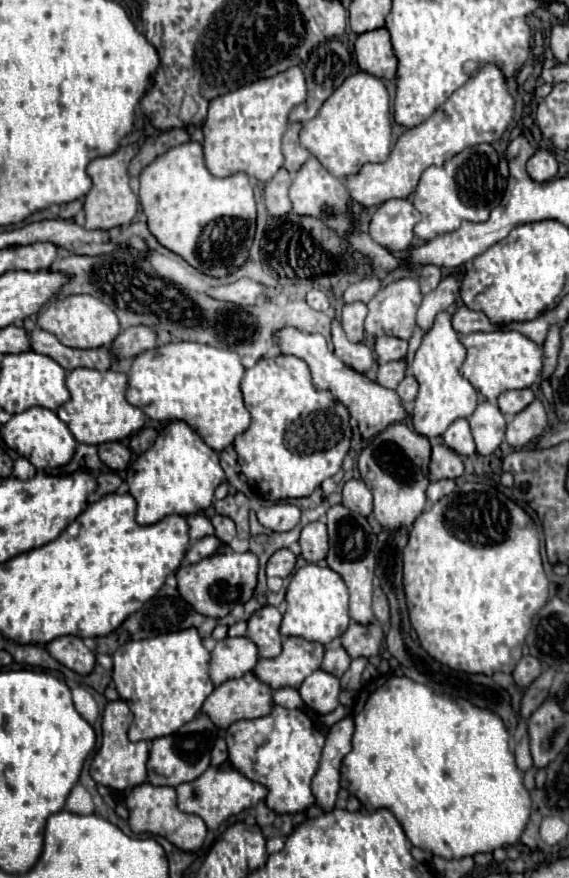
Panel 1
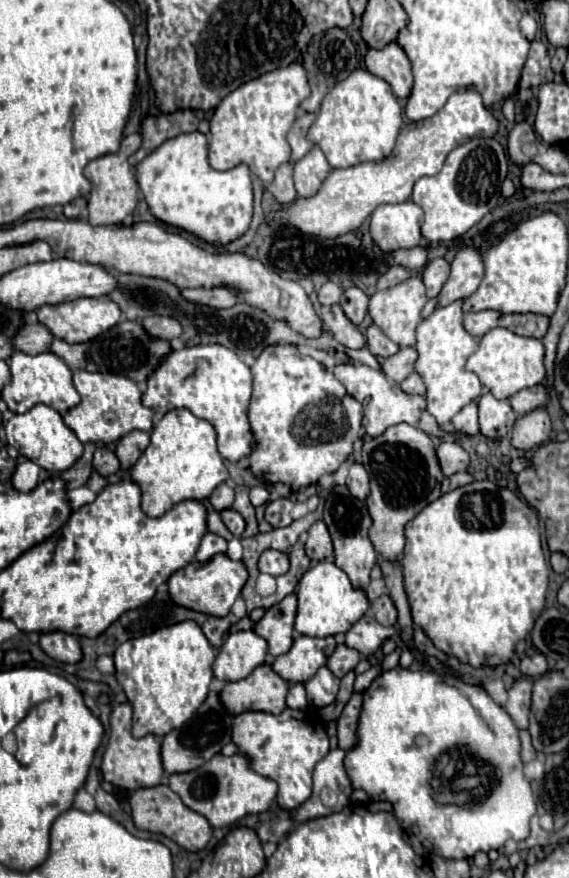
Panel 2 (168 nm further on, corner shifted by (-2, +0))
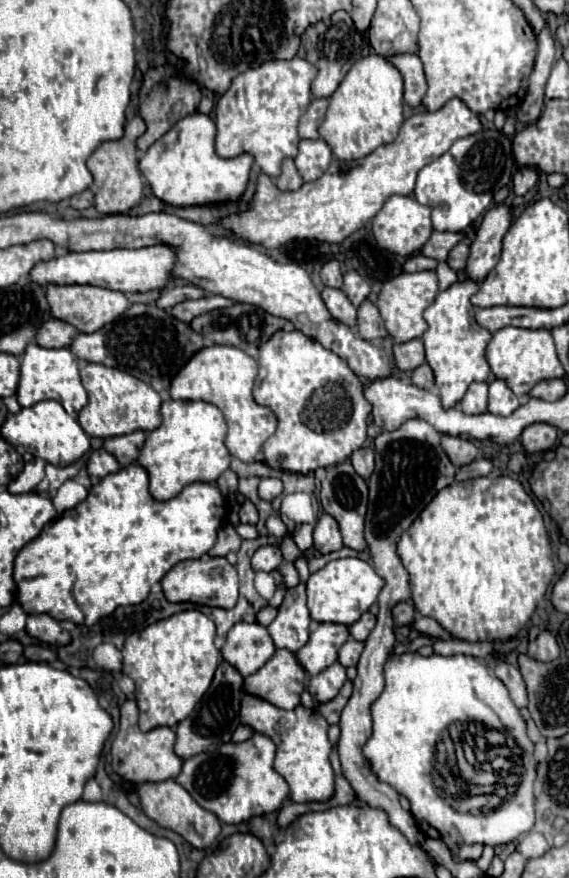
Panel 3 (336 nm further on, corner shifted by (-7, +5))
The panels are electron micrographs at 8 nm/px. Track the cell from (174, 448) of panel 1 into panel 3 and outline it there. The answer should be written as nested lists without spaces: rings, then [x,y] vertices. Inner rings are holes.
[[[165,399],[161,405],[161,417],[163,423],[155,431],[147,433],[137,459],[149,473],[149,491],[157,501],[173,499],[193,481],[215,483],[217,477],[229,469],[231,455],[225,447],[227,423],[219,407],[205,401]]]

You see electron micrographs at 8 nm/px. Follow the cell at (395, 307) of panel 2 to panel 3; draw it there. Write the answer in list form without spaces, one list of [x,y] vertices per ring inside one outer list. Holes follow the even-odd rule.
[[[419,271],[419,273],[399,273],[397,277],[389,279],[379,293],[377,307],[381,311],[381,317],[385,321],[387,333],[397,341],[405,343],[411,339],[421,337],[427,331],[427,323],[423,319],[423,311],[433,303],[435,295],[439,293],[437,287],[437,275],[435,271]]]

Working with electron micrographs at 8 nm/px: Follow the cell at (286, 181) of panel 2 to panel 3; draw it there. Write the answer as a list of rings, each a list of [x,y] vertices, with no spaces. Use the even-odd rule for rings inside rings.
[[[285,159],[283,165],[281,165],[281,175],[275,179],[277,187],[283,189],[283,191],[295,191],[303,185],[303,179],[293,163],[293,159]]]

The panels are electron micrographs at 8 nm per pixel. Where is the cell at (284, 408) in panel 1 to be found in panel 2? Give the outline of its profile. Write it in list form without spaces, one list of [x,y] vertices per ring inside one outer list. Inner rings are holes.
[[[276,344],[268,346],[256,360],[252,370],[252,402],[248,410],[248,420],[254,438],[254,450],[250,458],[252,474],[272,472],[272,484],[282,482],[292,490],[306,488],[316,484],[324,474],[332,474],[340,468],[340,464],[352,452],[352,444],[360,432],[360,420],[364,408],[358,400],[346,394],[346,388],[324,370],[320,362],[310,356],[302,356],[296,352],[292,344]]]

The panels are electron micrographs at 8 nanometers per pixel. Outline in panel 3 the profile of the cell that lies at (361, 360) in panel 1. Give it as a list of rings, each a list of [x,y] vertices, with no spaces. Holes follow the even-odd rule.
[[[323,287],[321,291],[321,297],[329,309],[329,313],[345,323],[345,325],[355,325],[357,323],[357,309],[349,303],[349,299],[345,297],[345,293],[341,289],[333,289],[333,287]]]

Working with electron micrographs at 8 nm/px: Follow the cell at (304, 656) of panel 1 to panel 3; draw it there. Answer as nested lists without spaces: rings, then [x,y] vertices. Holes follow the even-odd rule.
[[[321,623],[311,633],[309,643],[297,651],[297,659],[309,675],[317,675],[337,661],[337,651],[349,637],[351,635],[347,625]]]

